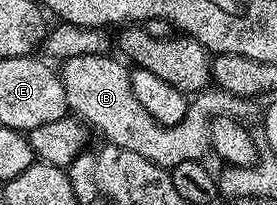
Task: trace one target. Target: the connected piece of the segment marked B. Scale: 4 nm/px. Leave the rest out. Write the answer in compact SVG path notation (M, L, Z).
M83 55L63 60L58 74L66 89L66 101L69 112L83 121L93 132L101 131L107 142L123 151L138 153L154 165L170 169L182 165L182 161L203 160L210 151L210 124L213 119L227 117L239 121L248 121L256 111L256 103L250 99L239 99L219 89L200 92L189 102L186 117L173 127L163 127L134 97L130 89L130 71L119 58L107 55Z

